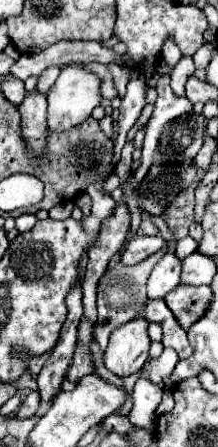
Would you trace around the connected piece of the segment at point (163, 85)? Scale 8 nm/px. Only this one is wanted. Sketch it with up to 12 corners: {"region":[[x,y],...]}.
{"region":[[169,75],[157,81],[157,103],[145,127],[137,189],[155,158],[155,147],[167,121],[191,113],[187,97],[175,97]]}

